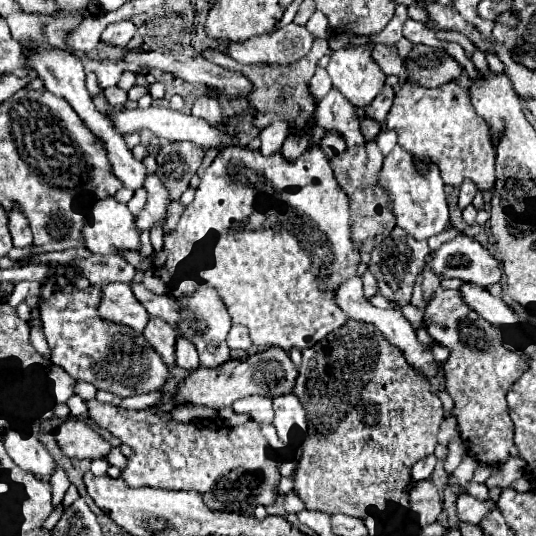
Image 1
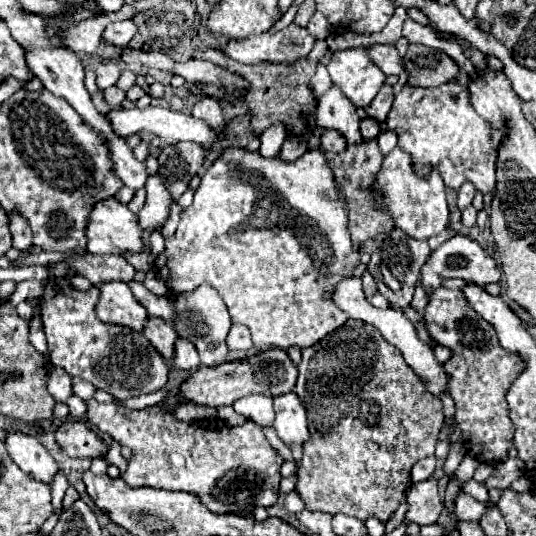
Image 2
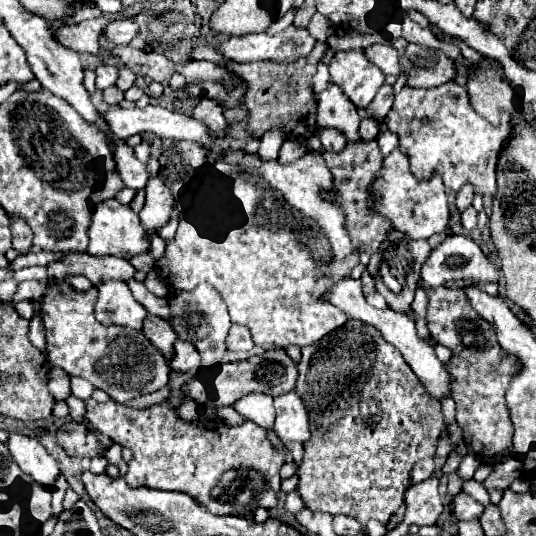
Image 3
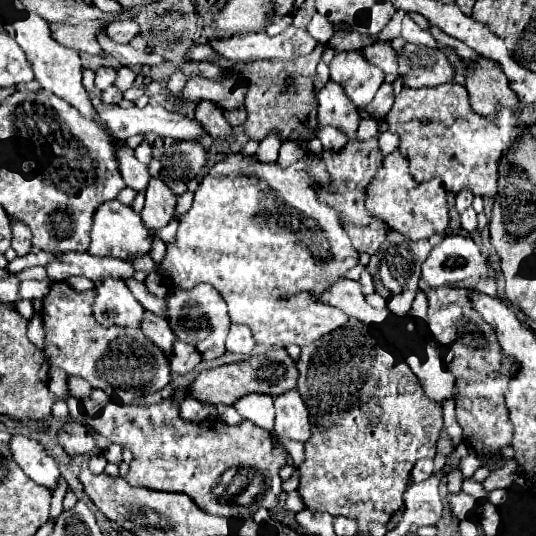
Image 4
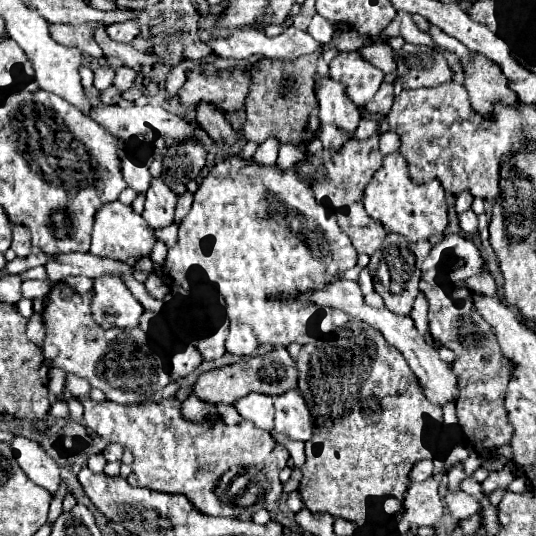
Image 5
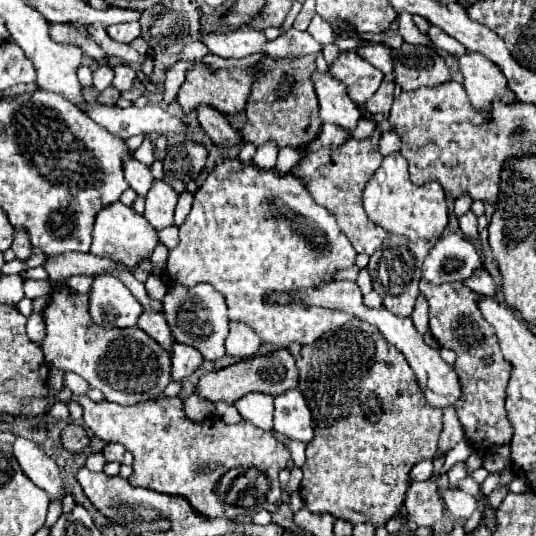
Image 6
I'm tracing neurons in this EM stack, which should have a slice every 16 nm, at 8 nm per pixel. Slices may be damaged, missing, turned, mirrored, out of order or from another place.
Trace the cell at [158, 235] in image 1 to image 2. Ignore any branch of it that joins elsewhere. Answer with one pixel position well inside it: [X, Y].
[157, 242]

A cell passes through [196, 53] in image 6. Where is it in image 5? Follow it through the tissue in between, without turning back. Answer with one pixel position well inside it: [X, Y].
[196, 53]

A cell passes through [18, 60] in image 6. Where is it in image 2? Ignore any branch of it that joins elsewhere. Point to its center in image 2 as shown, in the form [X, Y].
[1, 57]

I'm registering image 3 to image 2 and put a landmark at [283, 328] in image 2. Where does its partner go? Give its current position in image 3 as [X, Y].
[283, 328]

